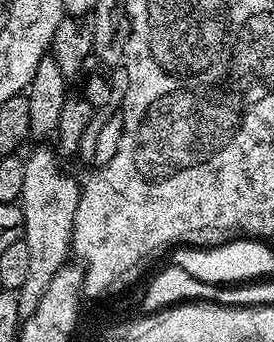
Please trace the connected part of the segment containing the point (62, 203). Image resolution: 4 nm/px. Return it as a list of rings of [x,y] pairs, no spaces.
[[[51,148],[33,151],[31,155],[26,155],[23,163],[25,184],[21,184],[21,196],[17,204],[23,210],[21,241],[29,244],[29,272],[25,284],[21,284],[17,292],[20,319],[30,316],[37,304],[41,304],[41,296],[45,296],[45,288],[49,288],[49,280],[53,280],[53,276],[57,276],[59,269],[68,265],[72,257],[73,216],[77,212],[81,186],[59,167],[59,163],[59,154]]]

